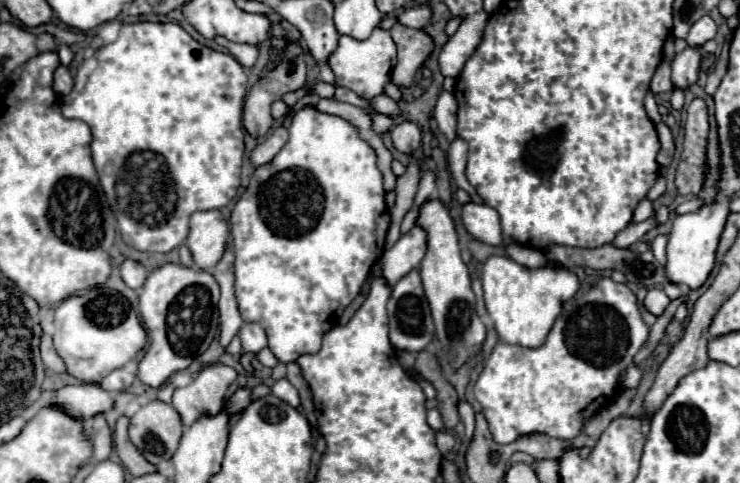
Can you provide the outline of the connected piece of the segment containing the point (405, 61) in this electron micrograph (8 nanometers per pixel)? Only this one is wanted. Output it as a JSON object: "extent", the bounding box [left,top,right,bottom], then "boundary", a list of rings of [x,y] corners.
{"extent":[391,23,433,87],"boundary":[[[401,23],[391,27],[391,37],[397,45],[397,63],[391,71],[391,83],[397,87],[411,87],[415,71],[433,51],[433,41],[423,29],[411,29]]]}

